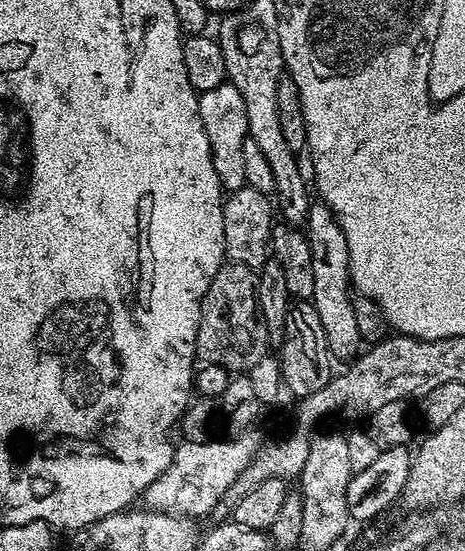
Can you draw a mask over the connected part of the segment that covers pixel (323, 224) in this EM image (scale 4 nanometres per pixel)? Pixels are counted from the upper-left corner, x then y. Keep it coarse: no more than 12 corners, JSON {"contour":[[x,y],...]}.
{"contour":[[312,205],[305,233],[322,341],[360,353],[349,244],[328,206]]}

